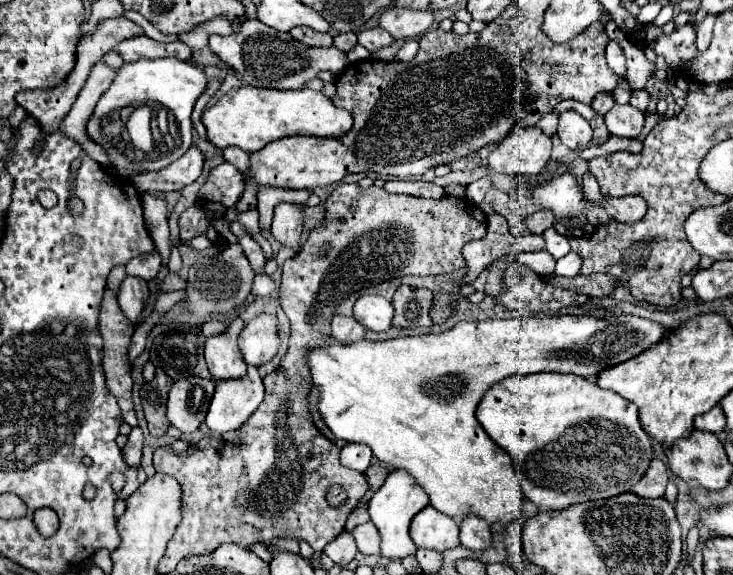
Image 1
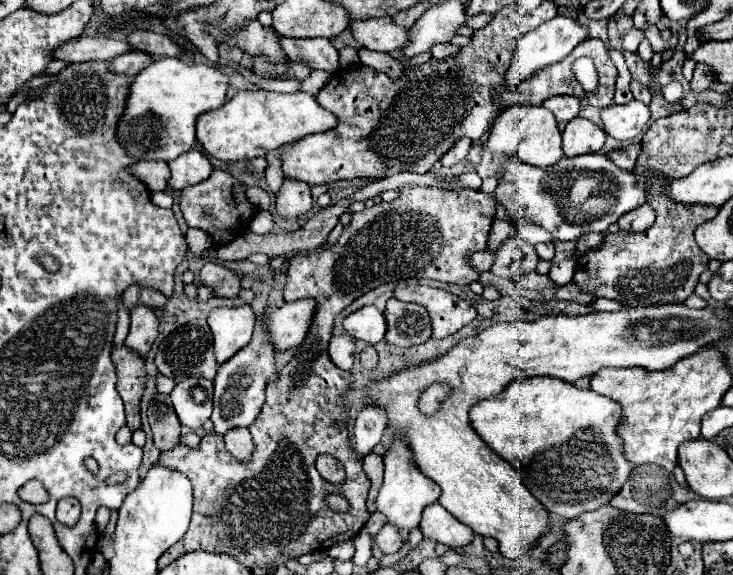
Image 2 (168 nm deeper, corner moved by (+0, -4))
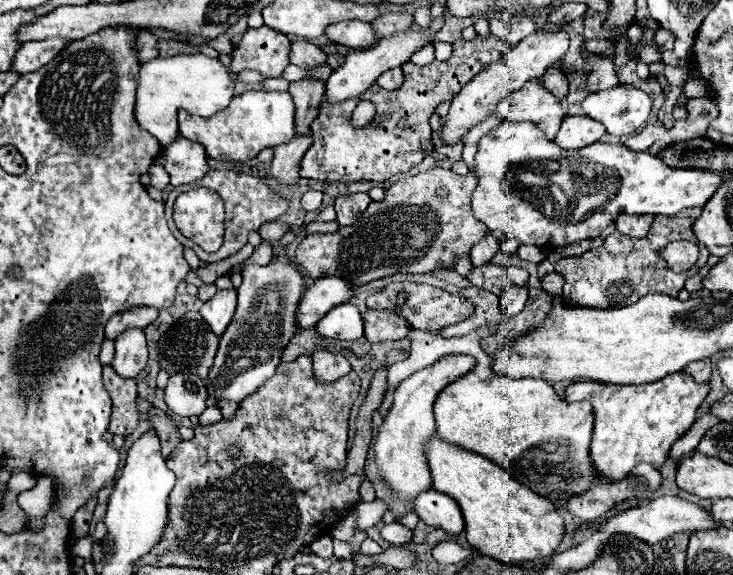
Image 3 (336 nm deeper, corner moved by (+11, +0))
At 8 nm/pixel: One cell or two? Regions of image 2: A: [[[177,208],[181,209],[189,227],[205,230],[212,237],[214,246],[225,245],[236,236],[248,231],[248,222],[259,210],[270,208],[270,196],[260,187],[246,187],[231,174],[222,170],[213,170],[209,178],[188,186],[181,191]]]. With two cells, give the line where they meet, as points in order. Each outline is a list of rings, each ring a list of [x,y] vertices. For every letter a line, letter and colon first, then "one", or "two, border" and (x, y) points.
A: two, border (247, 187), (244, 190), (245, 197), (257, 210)

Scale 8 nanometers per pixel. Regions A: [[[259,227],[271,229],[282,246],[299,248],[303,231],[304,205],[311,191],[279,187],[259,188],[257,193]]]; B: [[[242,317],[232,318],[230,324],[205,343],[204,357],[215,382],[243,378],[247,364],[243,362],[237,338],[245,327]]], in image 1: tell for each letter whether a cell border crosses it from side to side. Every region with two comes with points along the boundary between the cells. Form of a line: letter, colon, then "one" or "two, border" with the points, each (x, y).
A: two, border (303, 205), (299, 202), (280, 201), (273, 208), (270, 227)
B: one

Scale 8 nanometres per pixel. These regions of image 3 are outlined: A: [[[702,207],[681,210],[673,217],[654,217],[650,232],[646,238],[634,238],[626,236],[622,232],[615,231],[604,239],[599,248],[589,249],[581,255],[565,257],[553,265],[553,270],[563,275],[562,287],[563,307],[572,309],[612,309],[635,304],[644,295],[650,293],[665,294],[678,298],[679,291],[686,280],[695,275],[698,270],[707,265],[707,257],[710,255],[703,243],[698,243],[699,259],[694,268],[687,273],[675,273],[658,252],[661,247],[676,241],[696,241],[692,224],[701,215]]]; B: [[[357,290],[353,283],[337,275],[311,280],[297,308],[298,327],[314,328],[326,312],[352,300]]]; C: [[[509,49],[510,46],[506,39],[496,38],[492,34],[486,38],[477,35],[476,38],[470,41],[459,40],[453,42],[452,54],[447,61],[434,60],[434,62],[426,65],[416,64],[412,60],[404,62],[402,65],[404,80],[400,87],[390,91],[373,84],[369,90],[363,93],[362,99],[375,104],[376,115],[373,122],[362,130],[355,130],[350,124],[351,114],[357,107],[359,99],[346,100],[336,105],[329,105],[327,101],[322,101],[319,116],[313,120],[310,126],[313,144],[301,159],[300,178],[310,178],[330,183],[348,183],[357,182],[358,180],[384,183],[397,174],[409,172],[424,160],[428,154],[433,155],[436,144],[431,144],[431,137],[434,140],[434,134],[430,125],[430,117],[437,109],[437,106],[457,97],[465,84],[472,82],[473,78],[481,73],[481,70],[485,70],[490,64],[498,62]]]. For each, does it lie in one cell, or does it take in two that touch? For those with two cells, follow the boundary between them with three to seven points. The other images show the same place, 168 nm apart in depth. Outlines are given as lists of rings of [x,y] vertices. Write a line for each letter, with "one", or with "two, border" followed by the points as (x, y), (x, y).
A: one
B: one
C: one

